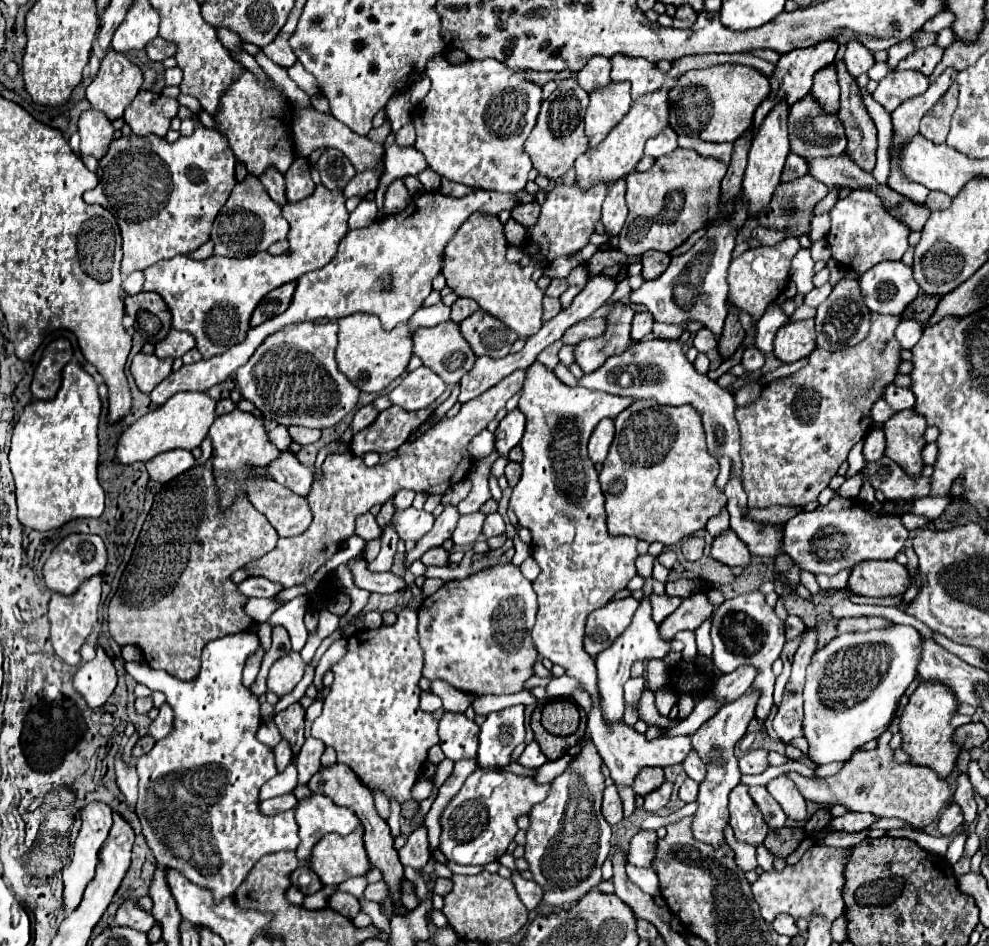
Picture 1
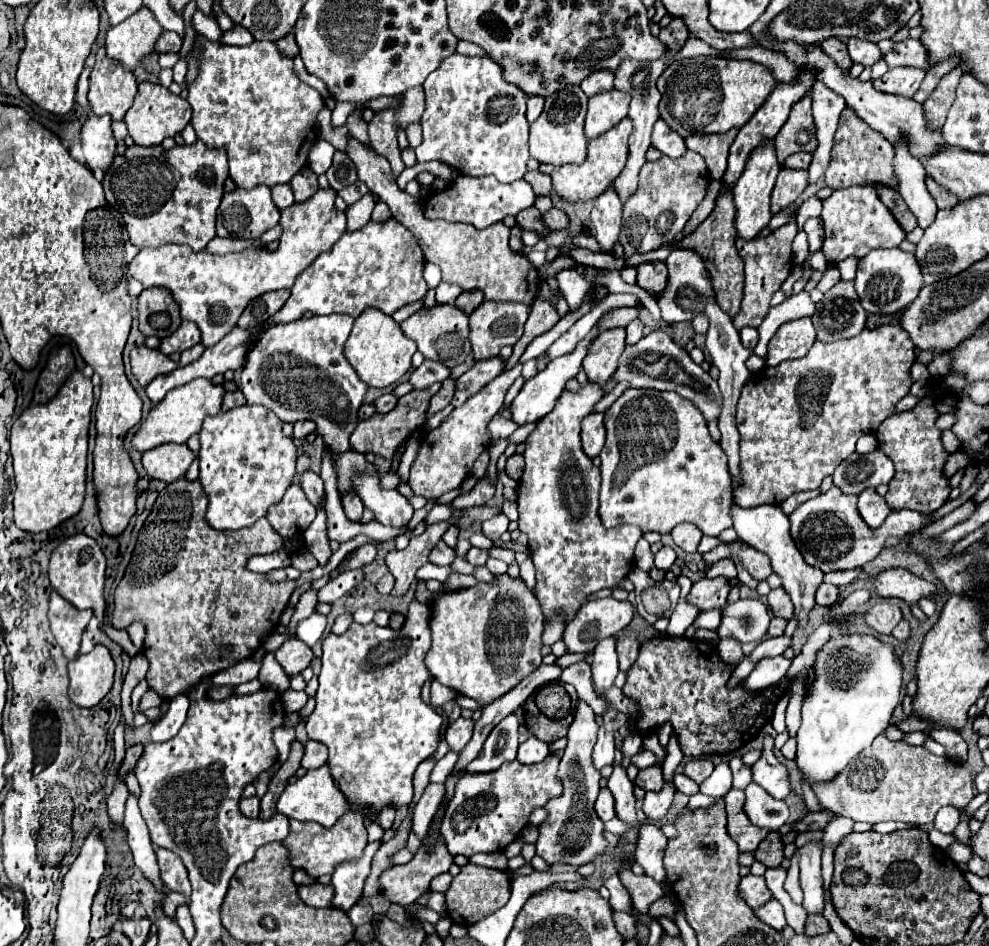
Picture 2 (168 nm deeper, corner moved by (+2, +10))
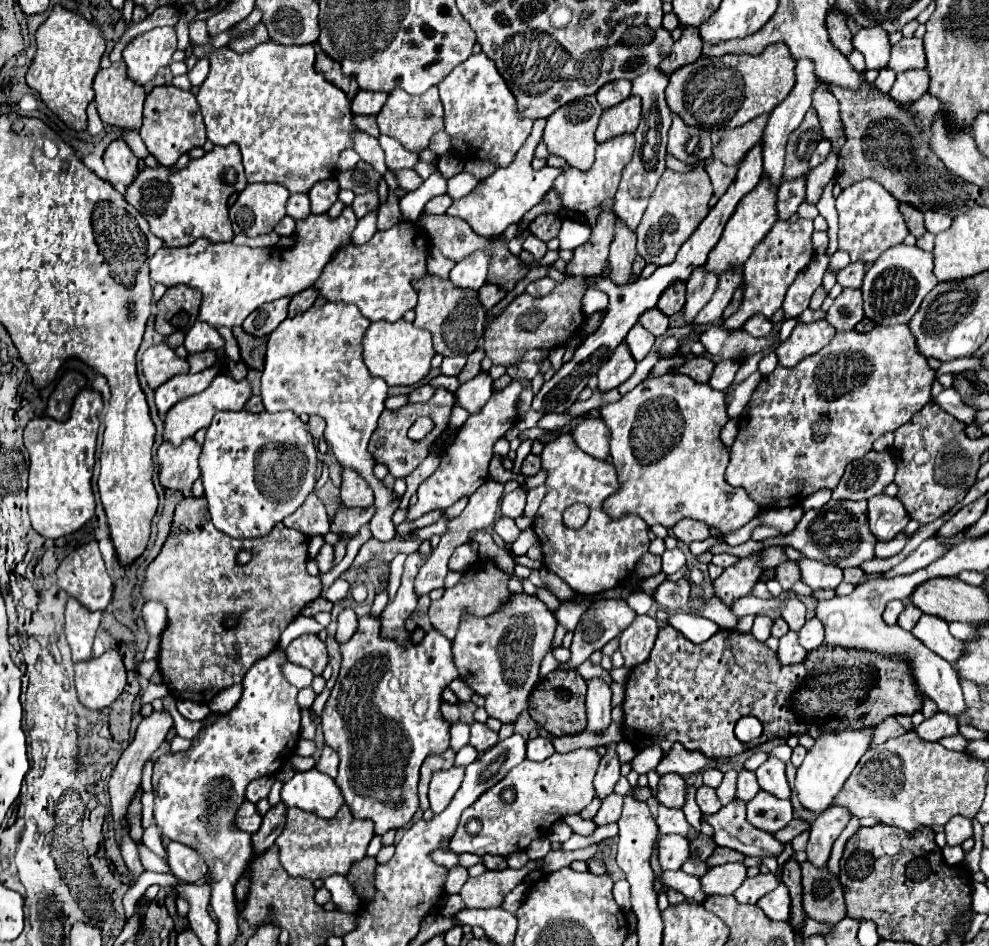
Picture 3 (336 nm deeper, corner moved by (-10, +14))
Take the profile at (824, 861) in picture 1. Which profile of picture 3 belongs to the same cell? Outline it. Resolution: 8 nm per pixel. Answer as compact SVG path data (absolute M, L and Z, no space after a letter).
M758 874L754 878L746 878L742 882L742 886L734 892L734 898L738 902L746 902L746 904L756 904L764 894L768 894L770 890L774 890L780 882L774 878L774 874Z

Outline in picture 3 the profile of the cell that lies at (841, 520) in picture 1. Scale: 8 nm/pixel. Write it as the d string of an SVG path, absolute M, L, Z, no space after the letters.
M830 500L822 508L806 510L794 532L788 534L788 544L800 550L806 558L834 564L838 568L856 568L866 560L876 558L874 548L878 540L868 528L866 500Z

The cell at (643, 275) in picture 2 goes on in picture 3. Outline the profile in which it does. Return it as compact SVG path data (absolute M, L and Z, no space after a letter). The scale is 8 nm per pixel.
M680 280L672 282L672 284L662 292L662 296L660 296L660 300L658 300L658 308L660 308L666 316L672 316L672 314L680 312L682 306L684 306L684 294L686 294L684 282L680 282Z

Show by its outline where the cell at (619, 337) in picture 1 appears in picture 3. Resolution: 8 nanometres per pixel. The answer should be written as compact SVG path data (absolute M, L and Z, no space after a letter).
M618 344L618 348L612 352L610 360L598 370L598 386L602 392L612 390L626 382L636 368L636 362L628 350L628 344Z

